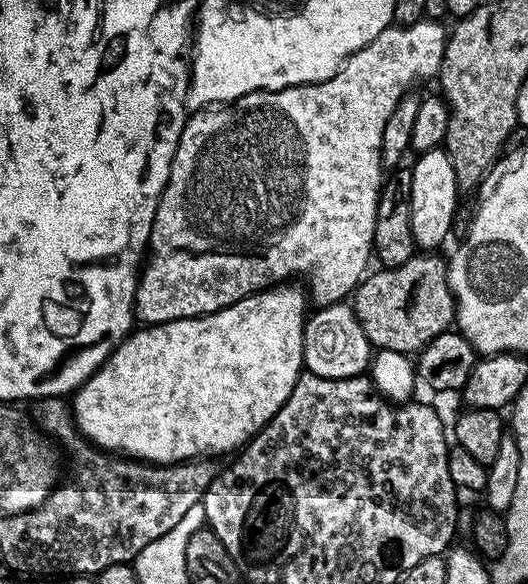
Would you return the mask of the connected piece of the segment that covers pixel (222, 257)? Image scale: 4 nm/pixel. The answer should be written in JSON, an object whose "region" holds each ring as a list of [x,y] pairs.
{"region":[[[422,21],[422,22],[420,22],[420,23],[413,23],[413,24],[412,24],[412,25],[410,25],[410,26],[409,26],[409,27],[399,27],[399,26],[396,26],[396,25],[390,25],[390,27],[388,27],[388,28],[387,28],[387,29],[386,29],[386,31],[384,31],[384,32],[383,32],[383,33],[379,33],[379,37],[375,37],[375,41],[371,41],[371,42],[370,42],[370,43],[369,43],[369,44],[367,44],[367,46],[365,46],[365,47],[364,47],[364,48],[363,48],[363,49],[359,49],[359,50],[358,50],[358,51],[357,51],[357,52],[355,52],[355,54],[354,54],[354,55],[353,55],[353,56],[352,56],[352,57],[350,57],[350,59],[349,59],[349,60],[347,60],[347,61],[346,61],[346,63],[345,63],[345,64],[343,64],[343,66],[342,66],[342,67],[341,67],[341,70],[339,70],[339,71],[337,71],[337,72],[336,72],[336,73],[335,73],[335,77],[331,77],[331,78],[330,78],[330,79],[328,79],[328,80],[327,80],[327,81],[323,81],[323,82],[322,82],[322,83],[305,83],[305,84],[303,84],[303,86],[301,86],[301,87],[284,87],[284,88],[283,88],[283,89],[279,89],[279,90],[278,90],[278,91],[256,91],[256,92],[255,92],[255,93],[247,93],[247,94],[246,94],[246,95],[244,95],[244,96],[243,96],[243,97],[239,97],[239,98],[238,98],[238,99],[237,99],[237,100],[236,100],[236,101],[235,101],[235,102],[234,102],[234,103],[226,103],[226,104],[224,104],[224,105],[217,105],[217,106],[214,106],[214,107],[213,107],[213,108],[212,108],[212,109],[197,109],[197,110],[194,110],[194,111],[193,111],[193,112],[192,112],[192,114],[190,114],[190,115],[189,115],[189,116],[188,116],[188,118],[186,118],[186,120],[185,120],[185,128],[184,128],[184,129],[183,129],[183,133],[182,133],[182,134],[181,134],[181,140],[180,140],[180,141],[179,141],[179,145],[178,145],[178,146],[177,146],[177,148],[176,148],[176,149],[175,149],[175,157],[174,157],[174,158],[173,158],[173,160],[172,160],[172,161],[171,161],[171,169],[170,169],[170,170],[169,170],[169,180],[168,180],[168,181],[167,181],[167,185],[166,185],[166,186],[165,186],[165,188],[164,188],[164,189],[163,189],[163,193],[162,193],[162,194],[161,194],[161,200],[160,200],[160,201],[159,201],[159,205],[158,205],[158,206],[157,206],[157,212],[156,212],[156,213],[155,213],[155,221],[154,221],[154,222],[153,222],[153,228],[152,228],[152,229],[151,229],[151,237],[150,237],[150,238],[149,238],[149,246],[148,246],[148,248],[147,248],[147,251],[148,251],[148,255],[147,255],[147,262],[146,262],[146,263],[145,263],[145,264],[144,264],[144,267],[143,267],[143,270],[142,270],[142,271],[141,271],[141,272],[140,272],[140,275],[139,275],[139,282],[138,282],[138,285],[137,285],[137,301],[136,301],[136,304],[135,304],[135,315],[136,315],[136,318],[137,318],[137,319],[138,319],[138,320],[140,320],[140,322],[141,322],[141,323],[142,323],[142,324],[145,324],[145,325],[152,325],[152,324],[154,324],[154,323],[170,323],[170,322],[171,322],[171,321],[175,321],[175,320],[176,320],[176,319],[193,319],[193,318],[194,318],[194,317],[195,317],[195,316],[196,316],[196,315],[210,315],[210,313],[212,313],[212,311],[222,311],[222,309],[224,309],[224,308],[225,308],[225,307],[230,307],[230,306],[231,306],[231,305],[235,305],[235,304],[236,304],[236,303],[238,303],[238,302],[239,302],[239,300],[241,300],[241,299],[245,299],[245,298],[247,298],[247,297],[248,297],[248,296],[249,296],[249,295],[253,295],[253,294],[254,294],[254,293],[255,293],[255,292],[256,292],[256,291],[265,291],[265,290],[266,290],[266,289],[268,289],[268,288],[269,288],[269,287],[275,287],[275,286],[278,286],[278,285],[281,285],[281,284],[284,284],[284,283],[285,283],[285,282],[286,282],[286,281],[293,281],[293,280],[296,280],[296,279],[293,279],[293,278],[295,278],[295,277],[296,277],[296,275],[309,275],[309,287],[308,287],[308,286],[307,286],[307,295],[308,295],[308,298],[309,298],[309,299],[310,299],[310,300],[312,300],[312,302],[313,302],[313,299],[314,299],[314,301],[315,301],[315,302],[314,302],[314,304],[316,304],[316,306],[317,306],[317,307],[330,307],[330,305],[331,305],[331,304],[333,304],[333,303],[340,303],[340,302],[342,302],[342,301],[345,301],[345,300],[348,300],[348,299],[349,299],[349,298],[350,298],[350,296],[352,296],[352,294],[353,294],[353,292],[354,292],[354,291],[356,291],[356,289],[357,289],[357,285],[358,285],[358,283],[360,283],[360,282],[361,282],[361,280],[362,280],[362,279],[364,279],[364,278],[365,278],[365,276],[366,276],[366,274],[367,274],[367,268],[365,268],[365,266],[367,266],[367,265],[368,265],[368,263],[369,263],[369,259],[370,259],[370,263],[371,263],[371,256],[372,256],[372,255],[373,255],[373,234],[374,234],[374,233],[375,233],[375,213],[376,213],[376,212],[377,212],[377,202],[378,202],[378,201],[379,201],[379,197],[380,197],[380,196],[381,196],[381,184],[382,184],[382,182],[383,182],[383,174],[382,174],[382,175],[381,175],[381,171],[382,171],[382,172],[383,172],[383,164],[382,164],[382,161],[381,161],[381,146],[382,146],[382,145],[383,145],[383,128],[385,128],[385,126],[387,126],[387,121],[388,121],[388,120],[389,120],[389,118],[390,118],[390,117],[391,117],[391,113],[395,113],[395,105],[399,105],[399,101],[400,101],[400,100],[401,100],[401,98],[402,98],[402,97],[404,97],[404,96],[405,96],[405,95],[406,95],[406,93],[407,93],[407,92],[408,92],[408,91],[409,91],[409,90],[410,90],[410,88],[412,88],[412,87],[409,87],[409,86],[411,86],[411,85],[412,85],[412,83],[417,83],[417,82],[419,82],[419,81],[420,81],[420,79],[429,79],[429,78],[431,78],[431,77],[432,77],[432,75],[433,75],[433,78],[434,78],[434,76],[436,76],[436,75],[437,75],[437,74],[438,74],[438,72],[440,72],[440,70],[441,70],[441,62],[442,62],[442,61],[443,61],[443,57],[444,57],[444,56],[445,56],[445,44],[446,44],[446,42],[447,42],[447,27],[444,27],[444,26],[445,26],[445,25],[446,25],[446,24],[445,24],[445,23],[444,23],[444,22],[441,22],[441,21]]]}

